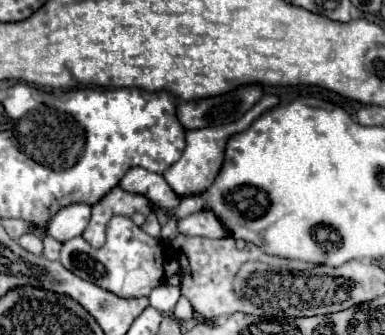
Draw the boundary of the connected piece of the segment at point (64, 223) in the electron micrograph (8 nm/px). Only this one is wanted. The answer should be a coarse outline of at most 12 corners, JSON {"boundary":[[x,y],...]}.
{"boundary":[[90,205],[62,207],[48,225],[50,237],[64,243],[86,231]]}

